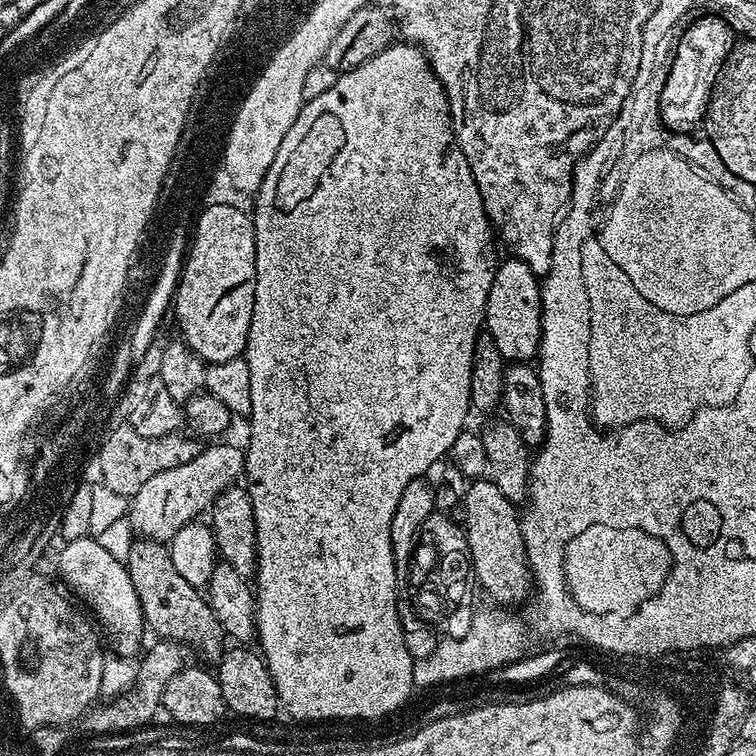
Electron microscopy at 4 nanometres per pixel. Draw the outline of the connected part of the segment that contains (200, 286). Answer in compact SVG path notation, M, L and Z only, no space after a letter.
M212 204L199 216L180 270L174 310L182 340L209 365L244 356L248 347L256 289L256 231L251 215L232 204Z

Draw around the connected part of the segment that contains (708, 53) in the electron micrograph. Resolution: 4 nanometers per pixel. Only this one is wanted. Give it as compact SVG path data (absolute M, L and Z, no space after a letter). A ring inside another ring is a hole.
M702 16L690 25L675 41L673 53L667 65L667 78L657 100L657 113L663 124L672 132L689 131L707 113L712 88L732 49L734 35L729 26L716 16Z

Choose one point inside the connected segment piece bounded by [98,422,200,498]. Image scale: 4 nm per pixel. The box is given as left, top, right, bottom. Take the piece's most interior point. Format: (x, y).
(126, 460)

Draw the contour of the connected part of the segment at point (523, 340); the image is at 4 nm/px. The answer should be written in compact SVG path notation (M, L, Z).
M515 258L501 259L496 265L494 282L490 282L490 294L486 298L484 328L494 338L498 354L506 362L528 362L540 351L540 280L526 266L526 262Z

